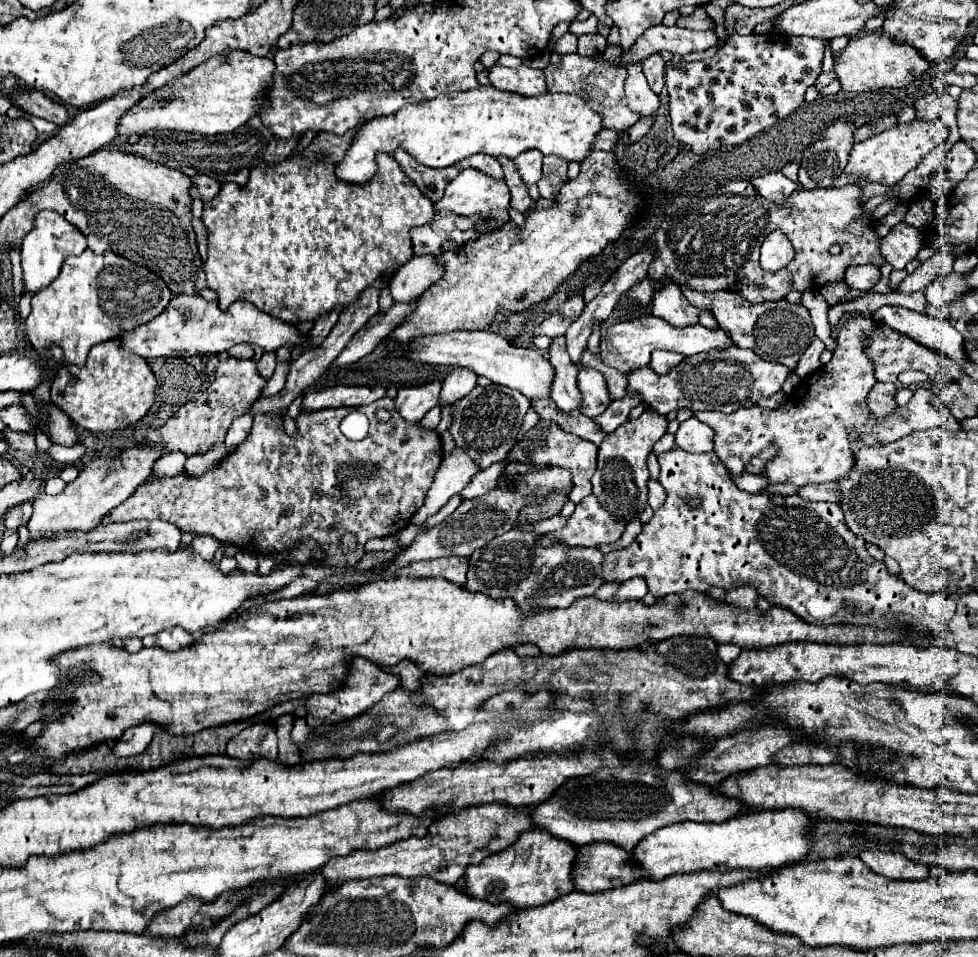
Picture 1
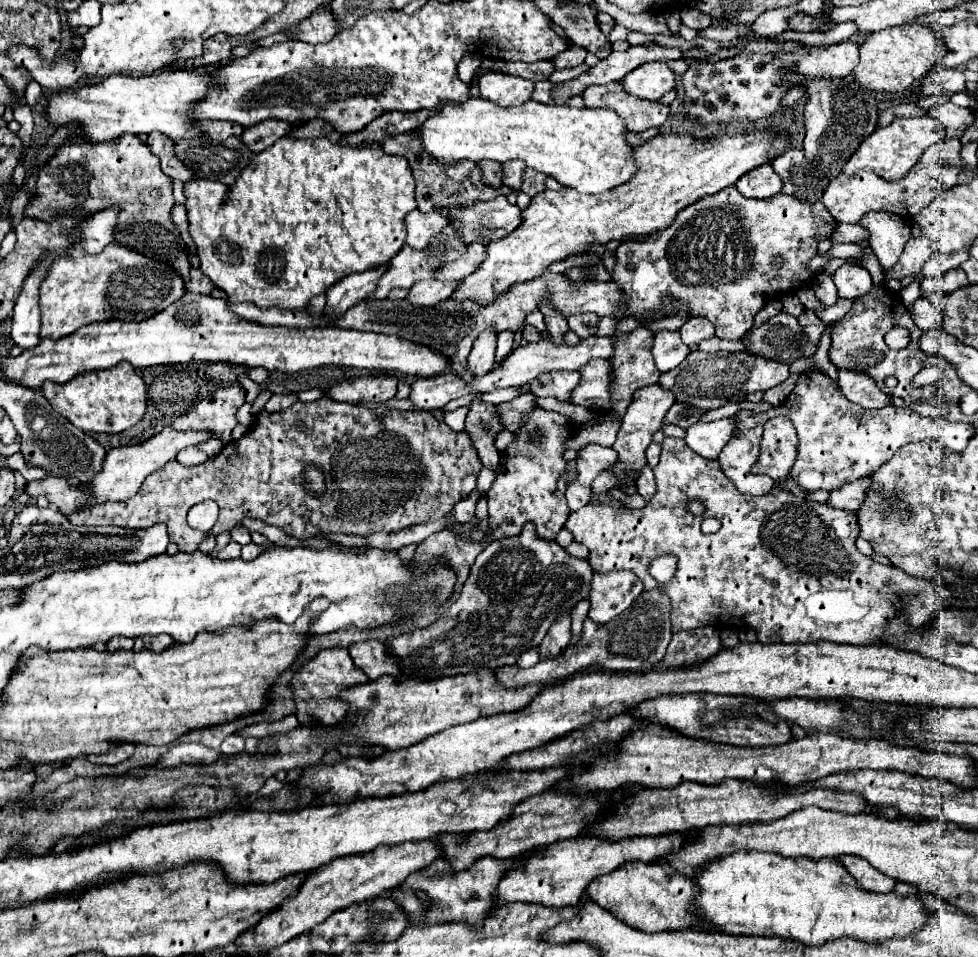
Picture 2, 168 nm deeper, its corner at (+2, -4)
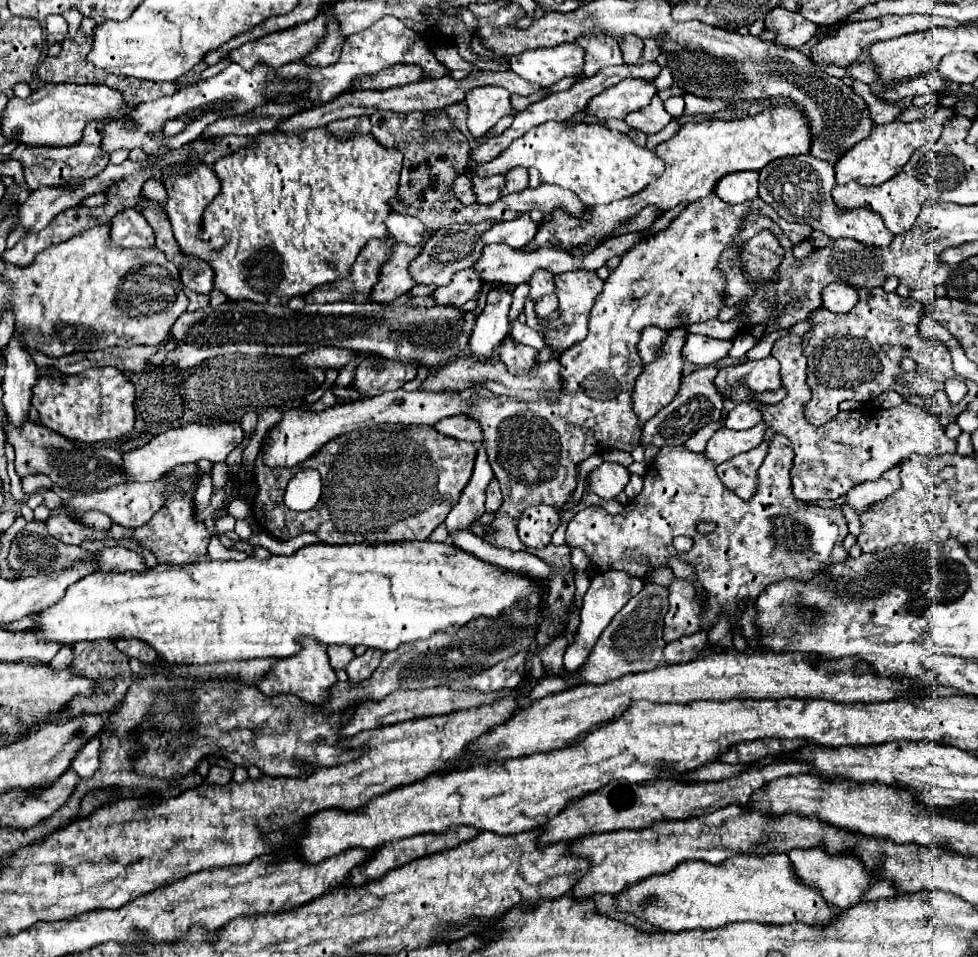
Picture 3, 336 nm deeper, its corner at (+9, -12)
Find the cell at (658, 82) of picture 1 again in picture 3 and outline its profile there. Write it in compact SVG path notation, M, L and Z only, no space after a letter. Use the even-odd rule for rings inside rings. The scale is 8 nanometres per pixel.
M621 80L617 86L597 94L585 108L585 114L595 116L599 120L625 118L633 110L645 108L651 98L657 94L655 84L645 80Z

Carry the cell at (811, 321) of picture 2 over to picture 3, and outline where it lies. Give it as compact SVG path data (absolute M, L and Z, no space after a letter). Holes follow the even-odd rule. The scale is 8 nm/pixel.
M787 334L773 344L773 356L781 364L781 384L787 390L787 396L777 404L765 404L751 399L749 388L745 384L737 384L732 390L723 394L724 400L733 400L740 404L751 402L760 405L763 420L769 422L769 430L765 434L763 444L757 450L739 454L729 462L717 466L719 478L731 488L739 498L749 500L755 494L755 476L763 458L768 453L769 440L775 434L783 434L791 440L795 458L791 468L791 482L793 494L801 502L815 502L815 500L837 500L839 496L847 494L849 488L877 480L885 470L897 466L911 454L927 454L927 456L941 456L947 452L955 452L957 442L947 438L945 428L939 424L937 416L931 414L927 408L919 408L913 404L899 404L895 408L857 408L839 412L833 420L825 426L811 426L803 416L803 406L811 399L811 390L805 382L805 366L807 360L801 352L801 336Z

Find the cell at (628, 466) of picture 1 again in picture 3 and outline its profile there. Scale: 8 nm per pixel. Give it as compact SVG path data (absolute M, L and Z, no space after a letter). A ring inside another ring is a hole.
M679 316L679 318L681 318L681 324L675 324L673 328L667 330L665 344L661 346L661 356L657 356L657 360L653 364L647 364L641 372L641 376L637 378L635 392L633 392L633 408L635 408L635 414L639 416L641 424L645 424L649 418L653 418L679 392L679 384L681 384L681 376L683 376L681 374L683 372L681 344L685 344L685 340L687 340L687 326L689 326L685 322L685 316Z

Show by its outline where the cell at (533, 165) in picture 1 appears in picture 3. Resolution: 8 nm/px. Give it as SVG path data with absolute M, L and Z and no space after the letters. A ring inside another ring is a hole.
M497 174L497 176L471 176L471 184L473 184L473 192L477 198L477 204L491 204L499 198L499 190L505 182L505 176Z

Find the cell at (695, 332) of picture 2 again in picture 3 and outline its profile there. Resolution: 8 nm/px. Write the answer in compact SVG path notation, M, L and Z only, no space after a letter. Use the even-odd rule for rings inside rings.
M689 334L683 346L683 356L695 366L711 366L727 356L733 340L715 340L701 334Z

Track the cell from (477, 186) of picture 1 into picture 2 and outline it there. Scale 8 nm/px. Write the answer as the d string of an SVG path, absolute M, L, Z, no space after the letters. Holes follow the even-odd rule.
M498 196L490 202L464 204L460 208L448 208L450 222L467 244L489 244L508 236L518 228L522 214L518 206L512 206L506 196Z

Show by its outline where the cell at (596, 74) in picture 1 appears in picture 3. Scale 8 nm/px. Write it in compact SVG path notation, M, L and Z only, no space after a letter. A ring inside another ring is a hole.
M655 94L649 106L645 106L645 108L641 108L637 112L627 114L625 122L631 128L641 130L645 134L655 134L655 132L659 132L663 126L667 126L671 122L671 116L665 112L661 98Z

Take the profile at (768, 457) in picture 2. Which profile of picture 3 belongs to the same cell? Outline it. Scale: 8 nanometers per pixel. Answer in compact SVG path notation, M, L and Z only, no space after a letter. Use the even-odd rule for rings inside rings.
M775 436L769 444L769 456L765 458L763 466L758 470L758 487L755 496L749 500L741 500L739 496L735 496L733 490L729 490L719 480L719 476L715 472L717 464L713 464L713 460L705 458L703 452L697 454L697 452L687 450L685 446L663 446L659 450L657 458L647 466L645 486L643 486L641 494L635 500L631 500L625 506L625 510L617 516L607 514L599 506L591 506L591 508L577 512L575 518L567 526L567 546L581 548L601 572L623 570L631 576L645 580L645 582L651 580L649 576L657 566L665 566L665 560L669 556L679 556L679 558L687 560L691 566L695 566L697 580L705 586L705 590L709 594L707 608L705 610L701 608L701 604L697 600L697 592L691 586L691 582L675 578L673 584L669 586L669 606L671 608L665 616L663 640L669 644L681 636L687 636L687 634L699 632L699 630L709 630L713 626L713 622L719 618L719 614L723 614L723 612L729 614L729 620L733 624L733 616L737 614L737 602L747 600L745 612L741 614L739 630L745 636L748 646L752 650L758 651L757 634L759 634L759 628L755 624L757 612L753 606L755 598L769 584L775 584L775 582L785 580L785 578L809 580L813 576L813 570L823 570L829 564L843 562L849 556L847 550L841 546L843 538L849 534L847 520L845 520L841 508L821 508L821 506L813 506L809 502L797 500L791 492L791 480L789 480L791 464L793 464L793 448L791 448L789 440L785 436ZM703 520L717 522L717 530L711 532L709 536L699 534L695 530L695 524L703 522ZM675 536L691 538L693 540L691 552L673 550Z

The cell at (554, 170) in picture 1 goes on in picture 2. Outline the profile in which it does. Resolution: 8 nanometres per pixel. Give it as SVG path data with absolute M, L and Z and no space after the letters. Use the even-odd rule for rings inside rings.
M526 168L524 170L524 182L522 182L522 192L526 192L528 196L536 196L538 192L546 190L546 180L548 176L542 172L536 172L534 168Z

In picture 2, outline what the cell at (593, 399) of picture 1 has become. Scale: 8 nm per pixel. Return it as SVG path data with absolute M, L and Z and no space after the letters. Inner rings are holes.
M548 372L542 374L538 380L532 380L532 394L536 396L554 396L560 402L570 402L574 388L580 384L580 372Z

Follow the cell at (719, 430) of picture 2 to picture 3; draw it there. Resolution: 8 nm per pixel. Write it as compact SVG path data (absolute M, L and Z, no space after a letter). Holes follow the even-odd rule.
M761 422L753 428L741 430L741 432L735 432L729 428L719 428L713 434L713 438L707 442L705 456L709 456L715 464L727 462L737 454L743 454L743 452L757 448L763 442L767 428L769 428L769 424L765 424L765 422Z

